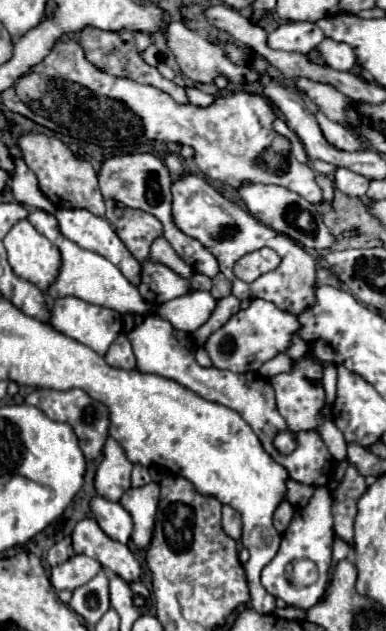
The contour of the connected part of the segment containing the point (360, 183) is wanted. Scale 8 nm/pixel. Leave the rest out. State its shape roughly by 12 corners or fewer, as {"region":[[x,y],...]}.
{"region":[[338,168],[334,184],[348,196],[362,198],[368,180],[348,168]]}

